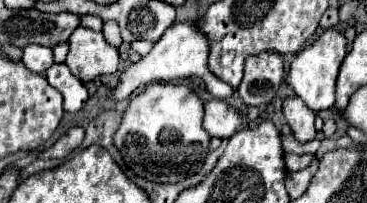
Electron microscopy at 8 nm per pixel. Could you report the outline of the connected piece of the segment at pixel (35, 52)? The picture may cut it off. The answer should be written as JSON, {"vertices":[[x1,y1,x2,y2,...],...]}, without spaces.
{"vertices":[[30,45,24,47,24,57,22,63,32,71,32,73,44,73,54,61,52,61,52,49,42,47,42,45]]}

